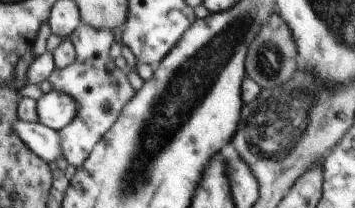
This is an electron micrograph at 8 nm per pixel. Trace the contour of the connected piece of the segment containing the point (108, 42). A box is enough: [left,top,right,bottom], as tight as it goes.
[48,24,136,168]

